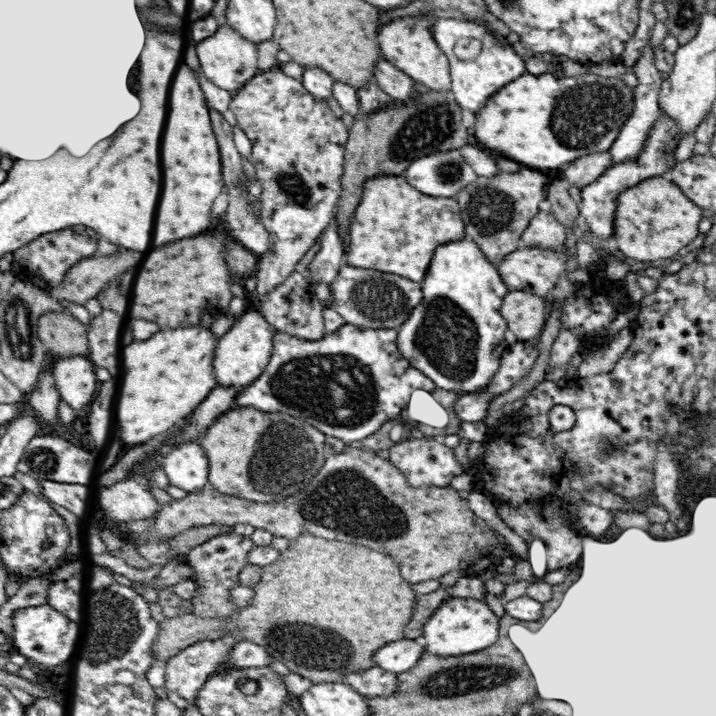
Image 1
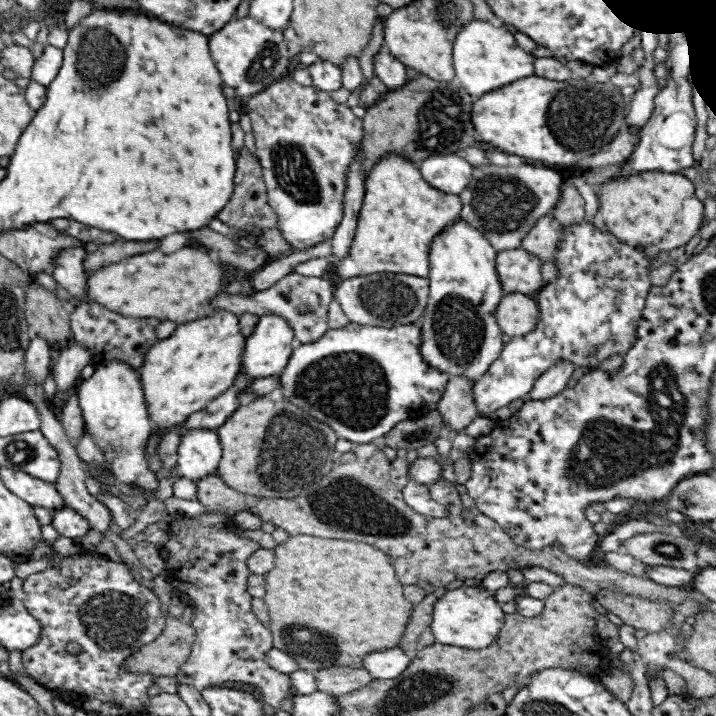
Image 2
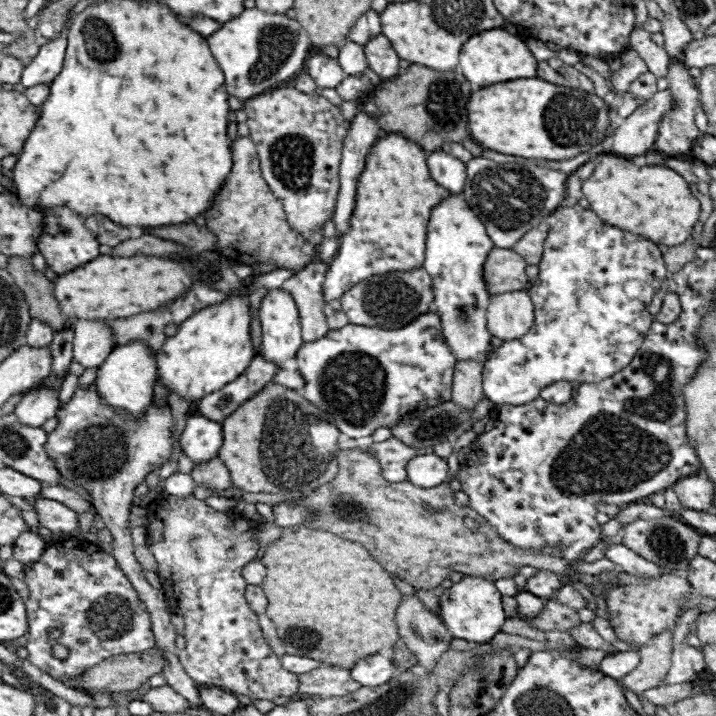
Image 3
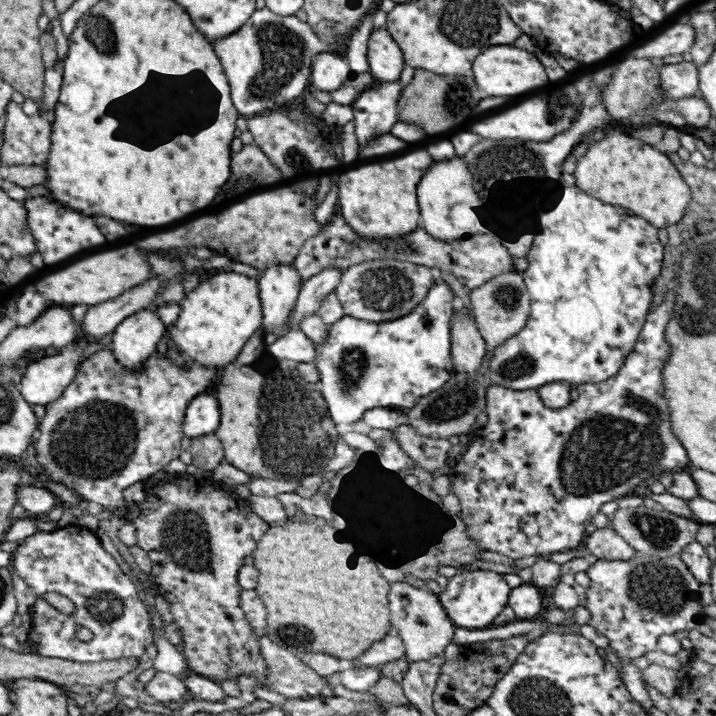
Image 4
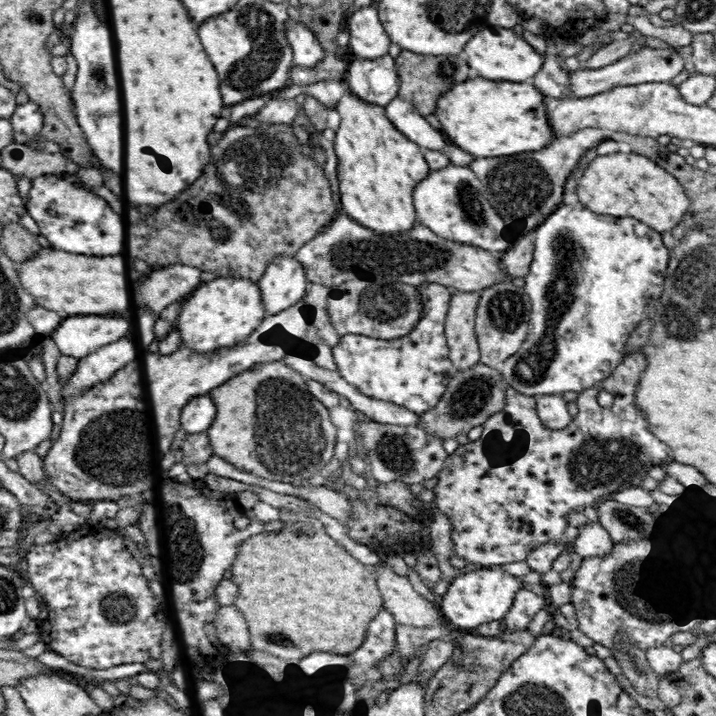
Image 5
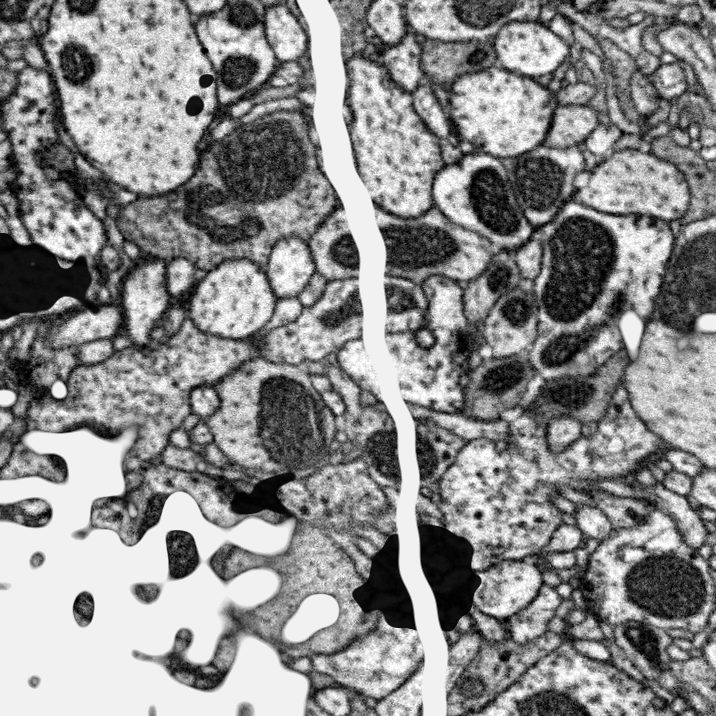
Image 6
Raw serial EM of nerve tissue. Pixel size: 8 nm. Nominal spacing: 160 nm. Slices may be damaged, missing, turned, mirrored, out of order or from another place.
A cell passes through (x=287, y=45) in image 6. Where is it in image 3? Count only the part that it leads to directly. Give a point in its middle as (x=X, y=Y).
(x=327, y=73)

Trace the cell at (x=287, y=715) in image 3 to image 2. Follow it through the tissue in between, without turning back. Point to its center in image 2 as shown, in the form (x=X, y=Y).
(x=318, y=707)

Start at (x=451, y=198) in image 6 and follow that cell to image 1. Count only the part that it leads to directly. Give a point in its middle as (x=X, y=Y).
(x=455, y=337)

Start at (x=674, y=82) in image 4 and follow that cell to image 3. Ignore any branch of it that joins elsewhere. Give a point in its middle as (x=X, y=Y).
(x=635, y=135)

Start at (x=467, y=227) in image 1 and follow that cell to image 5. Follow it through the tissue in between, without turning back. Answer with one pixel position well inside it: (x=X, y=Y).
(x=523, y=190)

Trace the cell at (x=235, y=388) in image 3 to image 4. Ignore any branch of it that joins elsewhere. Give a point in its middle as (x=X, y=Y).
(x=294, y=345)

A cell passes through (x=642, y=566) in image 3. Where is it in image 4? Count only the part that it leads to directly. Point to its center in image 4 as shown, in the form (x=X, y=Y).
(x=603, y=544)

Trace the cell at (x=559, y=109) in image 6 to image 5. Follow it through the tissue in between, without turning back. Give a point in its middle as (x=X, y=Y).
(x=654, y=108)

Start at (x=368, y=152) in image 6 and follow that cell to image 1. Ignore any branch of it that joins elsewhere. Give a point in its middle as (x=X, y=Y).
(x=395, y=229)

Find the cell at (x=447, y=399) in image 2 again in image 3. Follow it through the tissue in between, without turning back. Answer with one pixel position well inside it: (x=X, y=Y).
(x=467, y=376)

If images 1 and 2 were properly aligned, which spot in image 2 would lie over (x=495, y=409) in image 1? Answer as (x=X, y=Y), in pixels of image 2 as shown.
(x=499, y=409)

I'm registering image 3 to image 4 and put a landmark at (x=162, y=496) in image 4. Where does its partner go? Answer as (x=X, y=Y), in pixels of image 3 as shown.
(x=166, y=504)

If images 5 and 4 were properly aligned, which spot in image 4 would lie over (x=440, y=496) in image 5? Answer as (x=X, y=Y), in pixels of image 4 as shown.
(x=444, y=489)

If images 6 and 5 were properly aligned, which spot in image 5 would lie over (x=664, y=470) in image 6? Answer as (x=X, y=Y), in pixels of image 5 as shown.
(x=649, y=473)

